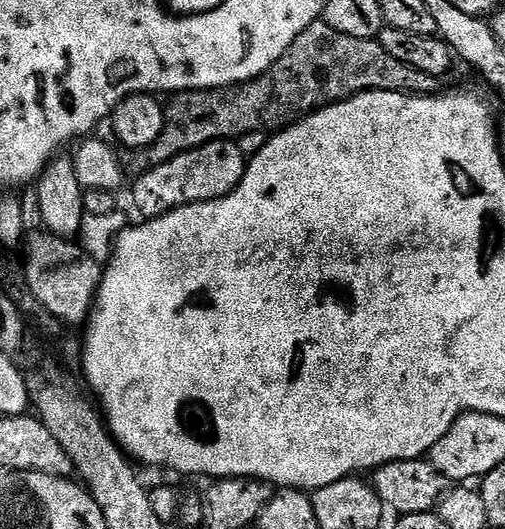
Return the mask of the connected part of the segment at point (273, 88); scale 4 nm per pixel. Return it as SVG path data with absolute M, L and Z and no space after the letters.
M316 22L312 26L308 26L300 34L300 38L296 38L296 42L292 42L292 46L288 46L288 50L276 62L272 62L272 66L268 66L268 70L264 70L264 74L260 74L251 80L245 80L242 84L229 84L226 88L201 88L200 90L192 90L191 92L179 92L169 97L168 103L165 105L166 113L164 114L164 130L160 130L160 138L156 138L156 142L152 142L152 146L147 148L136 148L125 153L124 168L127 173L141 174L152 170L156 166L160 166L164 162L168 162L172 158L176 158L180 154L184 154L193 148L204 146L213 140L234 140L237 137L248 134L249 132L266 132L267 130L281 130L296 124L300 120L305 120L312 112L317 112L319 108L326 108L330 104L339 104L342 100L351 100L354 96L359 96L362 92L405 92L411 96L429 96L439 91L439 77L429 76L420 70L412 70L408 66L404 66L404 62L392 58L392 54L388 54L382 46L378 44L377 39L365 40L364 38L352 38L348 34L340 34L336 30L332 30L332 26L328 26L324 22Z

